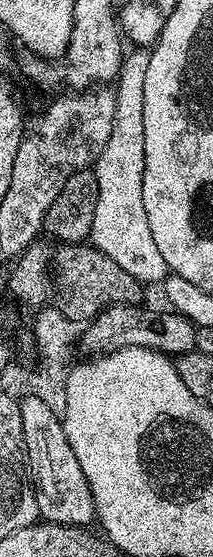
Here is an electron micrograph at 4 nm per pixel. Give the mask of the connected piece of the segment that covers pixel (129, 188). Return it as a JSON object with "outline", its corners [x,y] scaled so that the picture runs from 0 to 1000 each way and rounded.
{"outline":[[[624,84],[573,101],[568,124],[549,129],[540,147],[540,214],[521,228],[521,250],[502,250],[502,264],[455,280],[437,296],[451,314],[451,332],[465,336],[465,357],[451,359],[446,391],[418,429],[441,445],[455,445],[512,465],[526,465],[671,512],[695,508],[751,510],[789,496],[793,481],[765,458],[746,458],[746,443],[728,443],[709,408],[695,406],[690,379],[671,366],[671,142],[690,142],[690,113],[704,90],[681,84]]]}

